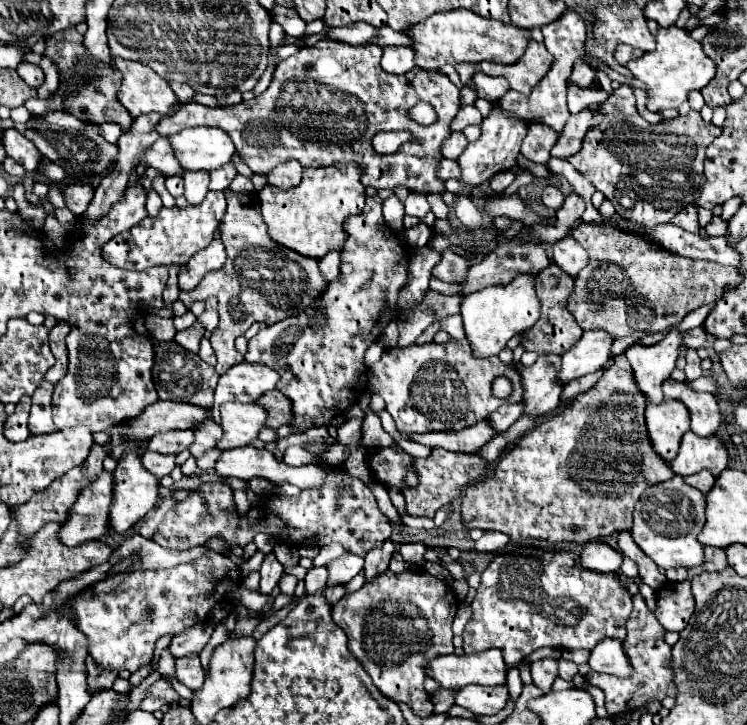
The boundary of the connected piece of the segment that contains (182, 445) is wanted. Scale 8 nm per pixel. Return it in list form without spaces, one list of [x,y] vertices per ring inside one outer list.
[[[184,429],[184,431],[170,431],[170,433],[158,433],[154,437],[150,437],[148,441],[148,449],[162,453],[162,455],[176,455],[180,451],[184,451],[186,447],[190,447],[190,443],[194,441],[194,431]]]

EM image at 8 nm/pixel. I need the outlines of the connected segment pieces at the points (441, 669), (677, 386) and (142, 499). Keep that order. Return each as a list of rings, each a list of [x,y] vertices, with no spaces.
[[[488,649],[488,651],[480,651],[480,653],[472,653],[472,655],[438,655],[430,661],[424,663],[426,675],[432,677],[434,681],[438,681],[442,687],[448,689],[462,689],[470,683],[476,685],[504,685],[506,683],[506,665],[502,661],[502,651],[500,649]]]
[[[666,379],[664,385],[664,399],[678,399],[686,405],[690,419],[692,419],[692,431],[698,437],[710,437],[716,433],[722,417],[720,417],[720,407],[714,395],[710,393],[696,393],[690,387],[686,387],[680,381]]]
[[[128,449],[124,457],[118,461],[116,471],[112,473],[114,477],[114,499],[110,505],[110,517],[108,517],[108,527],[114,533],[126,533],[130,531],[150,509],[158,505],[158,477],[152,473],[146,473],[142,469],[142,463],[138,461],[138,449]]]

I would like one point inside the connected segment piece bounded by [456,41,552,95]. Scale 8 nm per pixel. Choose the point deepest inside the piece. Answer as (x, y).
(532, 66)

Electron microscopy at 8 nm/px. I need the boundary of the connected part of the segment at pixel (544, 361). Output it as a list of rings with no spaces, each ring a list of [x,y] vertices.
[[[540,355],[534,365],[524,367],[520,371],[524,385],[522,415],[544,415],[560,405],[562,385],[556,383],[558,365],[560,365],[558,355]]]

